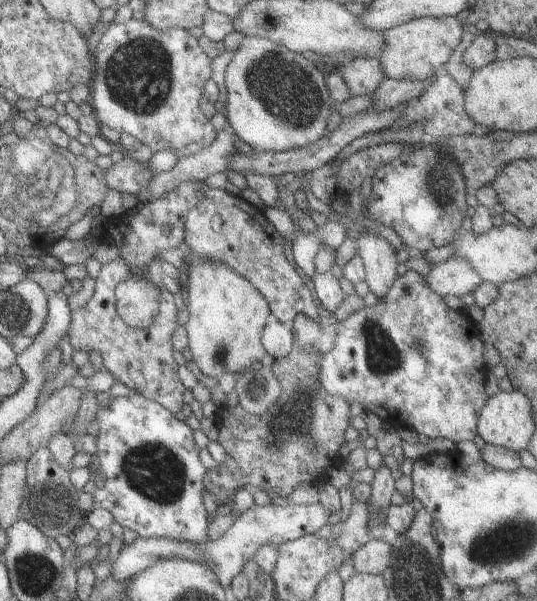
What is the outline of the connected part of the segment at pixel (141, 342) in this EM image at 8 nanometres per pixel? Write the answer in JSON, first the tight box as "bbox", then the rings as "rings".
{"bbox":[67,257,184,416],"rings":[[[119,257],[100,265],[87,303],[81,305],[79,309],[70,311],[67,330],[69,343],[73,350],[97,351],[102,359],[101,367],[111,373],[116,381],[141,393],[143,397],[159,393],[160,396],[152,401],[178,416],[178,411],[183,405],[184,387],[176,375],[178,365],[173,360],[170,342],[170,335],[178,326],[173,295],[166,289],[160,290],[159,309],[149,327],[141,329],[129,327],[119,319],[114,305],[114,287],[127,277],[129,277],[128,265],[125,265],[123,259]]]}

